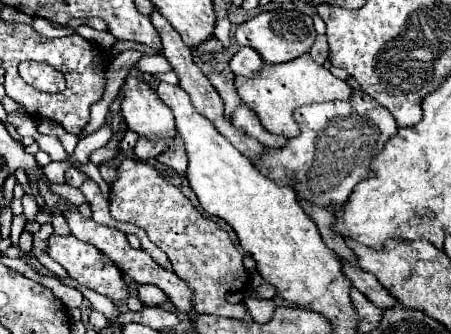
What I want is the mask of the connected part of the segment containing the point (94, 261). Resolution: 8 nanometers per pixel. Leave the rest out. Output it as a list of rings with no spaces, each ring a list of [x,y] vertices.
[[[52,233],[50,239],[48,239],[48,255],[56,263],[60,263],[68,271],[68,275],[72,279],[76,279],[82,287],[88,287],[88,289],[112,299],[112,301],[120,301],[120,299],[128,297],[128,287],[124,283],[124,275],[116,269],[116,265],[112,265],[106,255],[96,251],[96,247],[76,239],[74,235],[56,235],[56,233]]]

